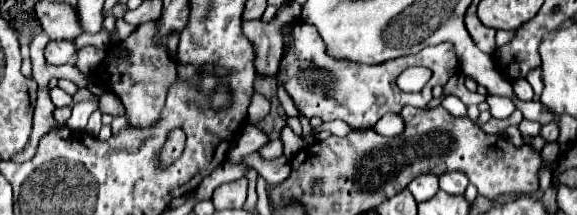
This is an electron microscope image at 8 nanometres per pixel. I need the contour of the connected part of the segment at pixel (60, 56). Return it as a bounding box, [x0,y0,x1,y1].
[45,40,75,64]

